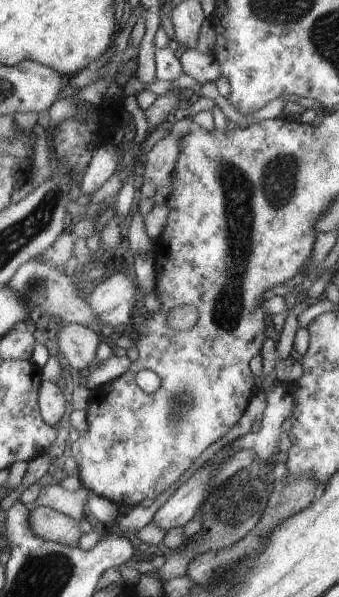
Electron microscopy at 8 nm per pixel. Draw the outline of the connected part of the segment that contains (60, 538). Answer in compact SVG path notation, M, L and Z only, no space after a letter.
M46 506L35 507L30 511L29 524L38 537L71 548L78 547L83 534L79 522Z

